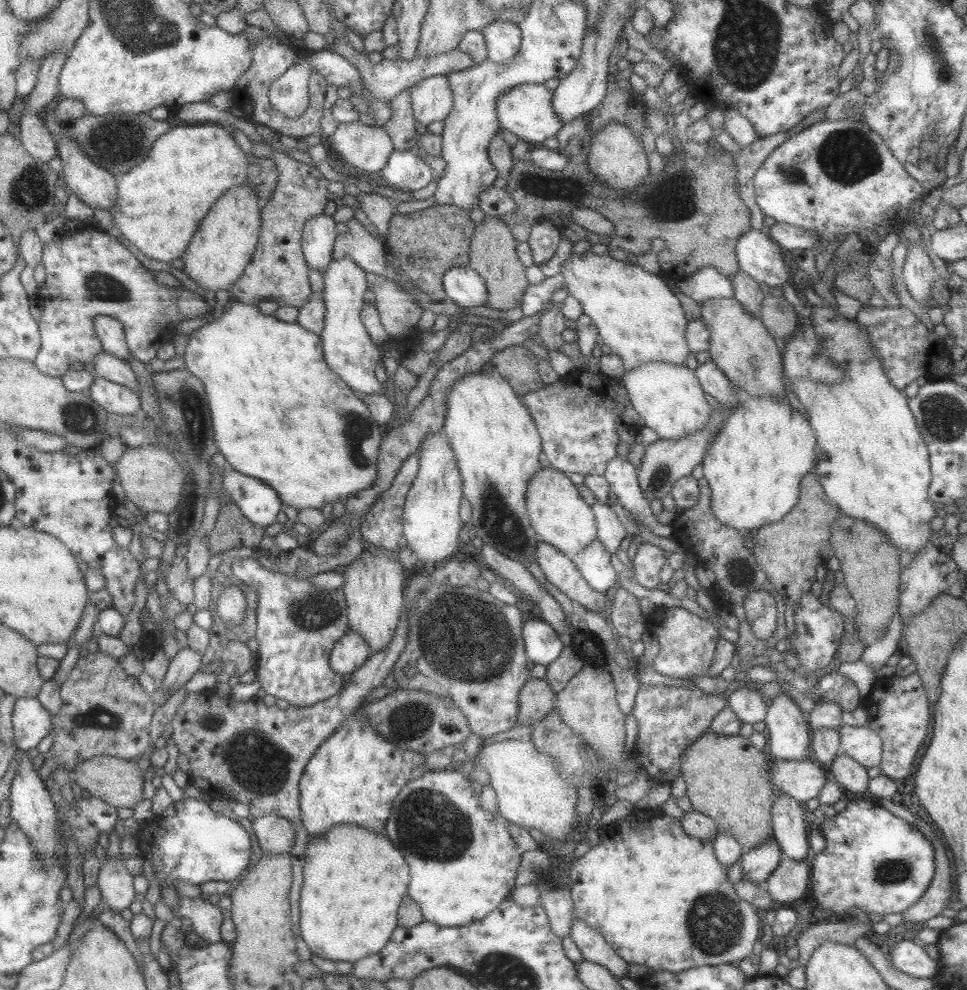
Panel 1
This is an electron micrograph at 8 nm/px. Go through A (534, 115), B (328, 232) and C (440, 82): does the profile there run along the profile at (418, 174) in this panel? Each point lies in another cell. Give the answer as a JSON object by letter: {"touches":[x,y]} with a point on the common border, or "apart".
{"A":"apart","B":"apart","C":"apart"}

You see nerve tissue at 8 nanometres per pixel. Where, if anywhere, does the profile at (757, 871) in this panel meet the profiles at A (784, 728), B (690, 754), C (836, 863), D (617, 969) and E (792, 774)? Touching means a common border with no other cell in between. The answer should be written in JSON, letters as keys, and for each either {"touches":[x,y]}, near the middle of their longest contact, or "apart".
{"A":"apart","B":{"touches":[758,845]},"C":"apart","D":"apart","E":"apart"}

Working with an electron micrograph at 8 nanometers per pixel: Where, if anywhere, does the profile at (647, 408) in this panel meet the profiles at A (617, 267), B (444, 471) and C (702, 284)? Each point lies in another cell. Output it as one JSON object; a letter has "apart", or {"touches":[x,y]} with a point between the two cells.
{"A":{"touches":[654,361]},"B":"apart","C":"apart"}

